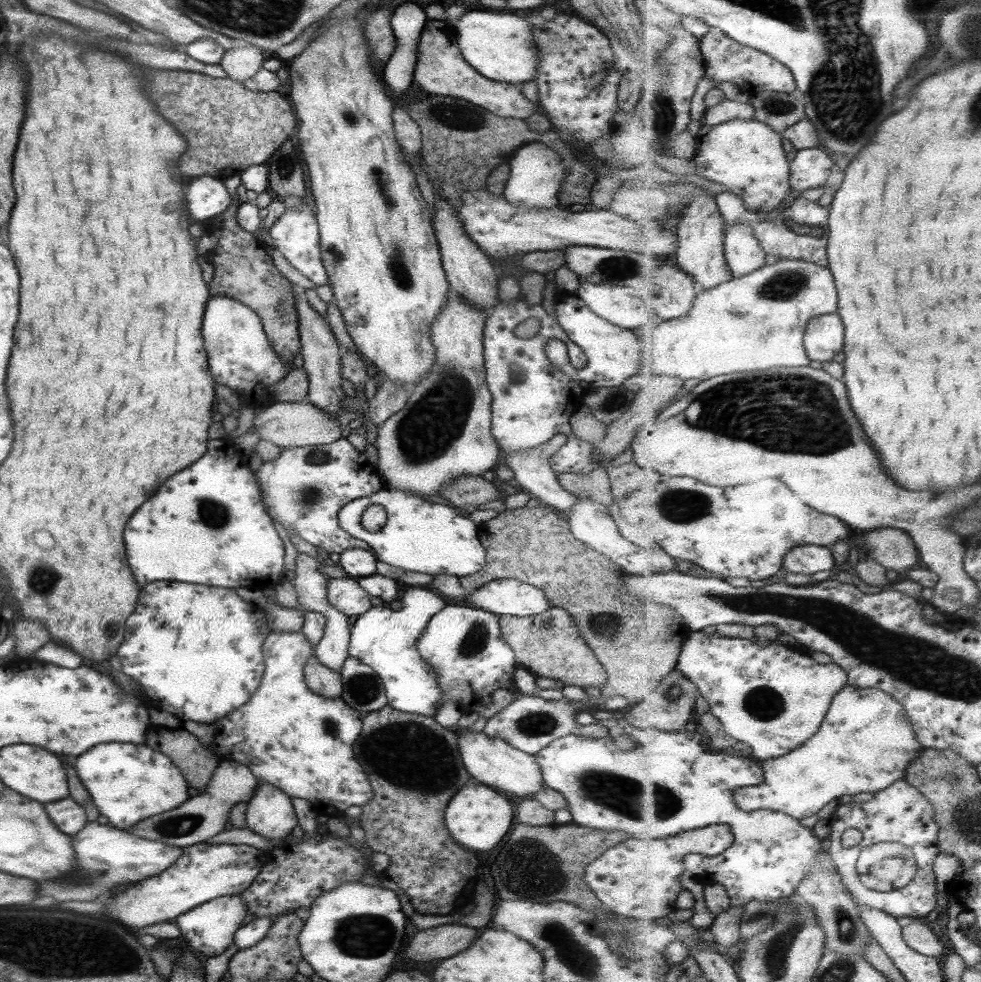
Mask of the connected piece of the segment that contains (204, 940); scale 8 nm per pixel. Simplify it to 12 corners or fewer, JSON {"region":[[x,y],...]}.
{"region":[[225,895],[175,918],[191,950],[208,959],[231,946],[247,909]]}

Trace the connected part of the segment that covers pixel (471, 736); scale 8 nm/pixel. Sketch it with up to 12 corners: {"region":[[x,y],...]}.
{"region":[[457,731],[477,782],[529,798],[544,788],[534,755],[481,731]]}

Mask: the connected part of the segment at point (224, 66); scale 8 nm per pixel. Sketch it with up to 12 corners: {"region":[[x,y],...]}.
{"region":[[256,46],[224,50],[218,66],[239,83],[253,78],[264,56]]}

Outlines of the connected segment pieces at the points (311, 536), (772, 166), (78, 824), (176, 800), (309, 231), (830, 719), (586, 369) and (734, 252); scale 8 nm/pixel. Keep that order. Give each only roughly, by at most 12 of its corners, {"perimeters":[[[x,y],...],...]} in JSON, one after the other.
{"perimeters":[[[341,438],[255,471],[267,514],[327,554],[345,503],[385,488]],[[700,127],[697,174],[769,214],[796,195],[783,134]],[[71,798],[45,804],[51,822],[66,835],[87,823]],[[105,742],[75,770],[122,831],[192,795],[171,759]],[[307,206],[284,210],[268,234],[316,286],[327,284]],[[847,685],[819,732],[760,762],[745,811],[807,818],[905,779],[924,749],[896,698]],[[577,296],[555,320],[586,356],[561,372],[585,392],[639,370],[637,331],[601,320]],[[725,226],[734,278],[763,269],[767,251],[753,227]]]}

